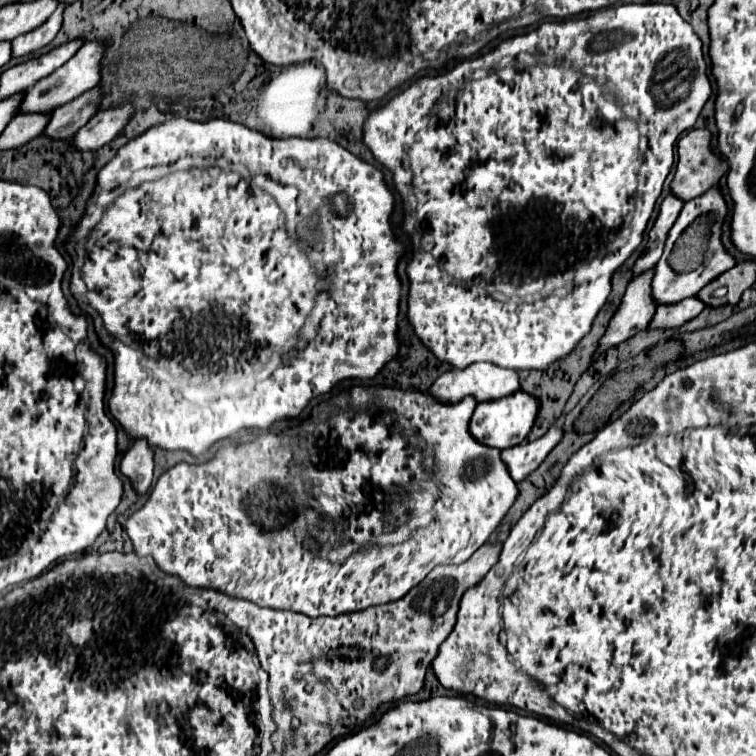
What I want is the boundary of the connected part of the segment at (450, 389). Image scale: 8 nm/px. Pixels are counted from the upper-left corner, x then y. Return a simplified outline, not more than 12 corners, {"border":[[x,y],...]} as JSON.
{"border":[[477,362],[447,370],[429,388],[441,404],[499,400],[517,372]]}

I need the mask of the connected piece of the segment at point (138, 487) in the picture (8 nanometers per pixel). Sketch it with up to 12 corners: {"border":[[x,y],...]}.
{"border":[[145,440],[123,456],[121,474],[143,496],[153,480],[153,450]]}

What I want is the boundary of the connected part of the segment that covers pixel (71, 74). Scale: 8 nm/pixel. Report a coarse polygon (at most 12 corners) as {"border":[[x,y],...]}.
{"border":[[85,42],[25,92],[17,114],[47,114],[95,88],[101,42]]}

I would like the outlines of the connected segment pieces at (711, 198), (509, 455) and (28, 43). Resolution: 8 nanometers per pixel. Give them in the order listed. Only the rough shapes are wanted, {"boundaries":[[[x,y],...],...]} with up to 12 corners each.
{"boundaries":[[[719,188],[687,202],[651,280],[657,306],[735,266]],[[551,428],[543,438],[501,452],[509,476],[523,482],[561,440]],[[65,6],[37,30],[11,42],[11,56],[23,56],[47,46],[61,28]]]}

